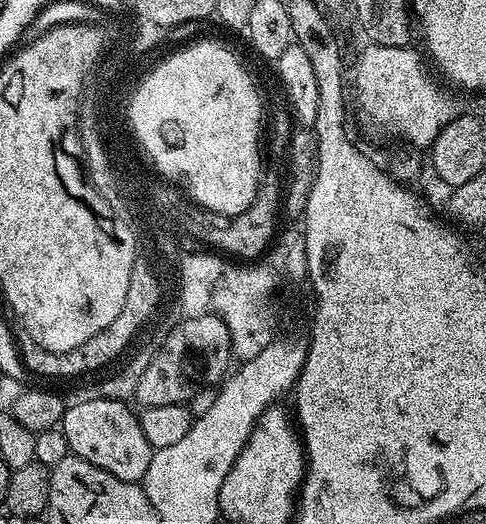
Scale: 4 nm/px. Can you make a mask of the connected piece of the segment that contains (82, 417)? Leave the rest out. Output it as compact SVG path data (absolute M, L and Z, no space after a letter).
M95 395L89 401L76 401L64 410L59 430L63 433L71 456L81 457L98 467L102 467L110 475L123 481L143 482L146 471L150 467L153 450L146 437L142 435L140 418L123 400L112 400Z

